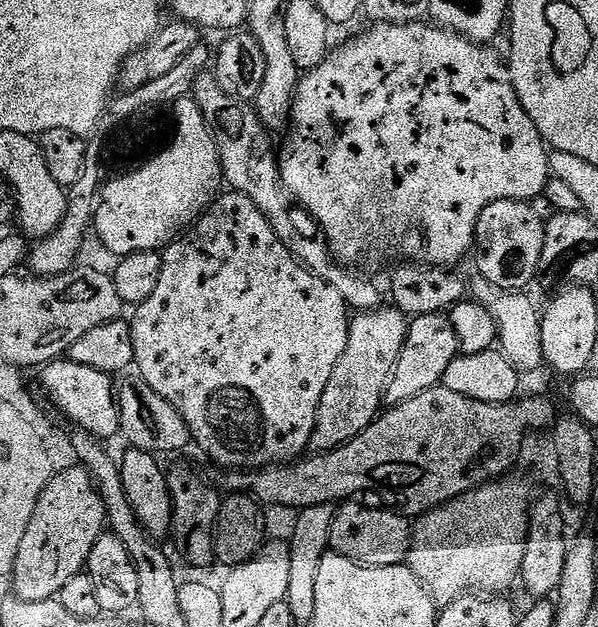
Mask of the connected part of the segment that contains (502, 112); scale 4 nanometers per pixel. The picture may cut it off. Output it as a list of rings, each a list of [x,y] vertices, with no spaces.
[[[424,21],[411,22],[408,26],[387,26],[384,24],[374,25],[373,30],[369,30],[366,34],[358,36],[354,42],[349,42],[346,46],[334,49],[325,55],[325,59],[318,64],[317,69],[308,71],[297,83],[297,95],[293,101],[293,116],[291,119],[291,129],[288,131],[289,143],[285,146],[285,155],[282,153],[279,158],[281,167],[281,180],[286,190],[298,203],[302,202],[311,213],[317,217],[317,222],[322,226],[323,237],[329,244],[329,250],[333,253],[333,261],[339,263],[340,266],[346,268],[356,268],[358,271],[368,271],[368,266],[385,266],[388,262],[401,262],[397,264],[409,263],[422,268],[453,268],[456,262],[464,256],[465,253],[474,249],[477,240],[477,221],[483,212],[483,208],[487,208],[487,204],[495,204],[499,200],[519,200],[520,202],[529,202],[530,200],[544,195],[545,186],[550,180],[549,173],[549,155],[544,140],[541,138],[540,132],[535,128],[535,124],[531,120],[531,116],[527,116],[527,112],[523,108],[523,104],[519,104],[519,96],[513,87],[513,81],[509,75],[508,65],[499,55],[485,44],[474,44],[468,38],[454,34],[452,30],[446,30],[436,24],[426,24]]]

